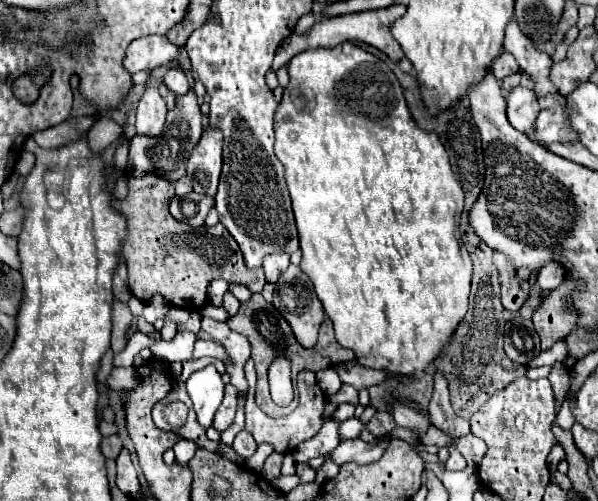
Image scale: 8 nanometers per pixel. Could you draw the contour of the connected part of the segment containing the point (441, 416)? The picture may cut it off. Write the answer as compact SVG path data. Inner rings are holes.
M443 373L435 375L435 391L433 391L433 399L429 403L429 413L427 415L429 415L431 425L441 429L447 437L459 439L459 437L465 437L465 435L469 434L467 421L453 413L453 407L449 403L447 380L443 377Z

